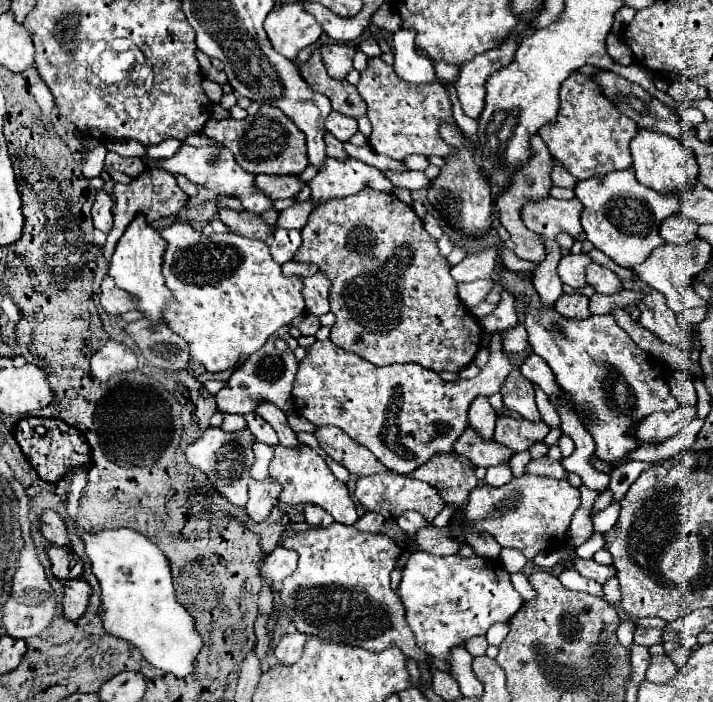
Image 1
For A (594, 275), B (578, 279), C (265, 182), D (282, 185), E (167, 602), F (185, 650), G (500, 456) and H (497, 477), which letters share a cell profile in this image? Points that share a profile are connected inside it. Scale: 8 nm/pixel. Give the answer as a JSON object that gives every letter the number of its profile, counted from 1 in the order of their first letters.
{"A":1,"B":2,"C":3,"D":3,"E":4,"F":4,"G":5,"H":6}

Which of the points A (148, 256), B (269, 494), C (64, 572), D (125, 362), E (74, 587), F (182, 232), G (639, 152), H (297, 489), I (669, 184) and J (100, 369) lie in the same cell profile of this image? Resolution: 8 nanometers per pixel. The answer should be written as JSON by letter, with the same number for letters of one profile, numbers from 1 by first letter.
{"A":1,"B":2,"C":3,"D":4,"E":5,"F":6,"G":7,"H":8,"I":7,"J":4}

